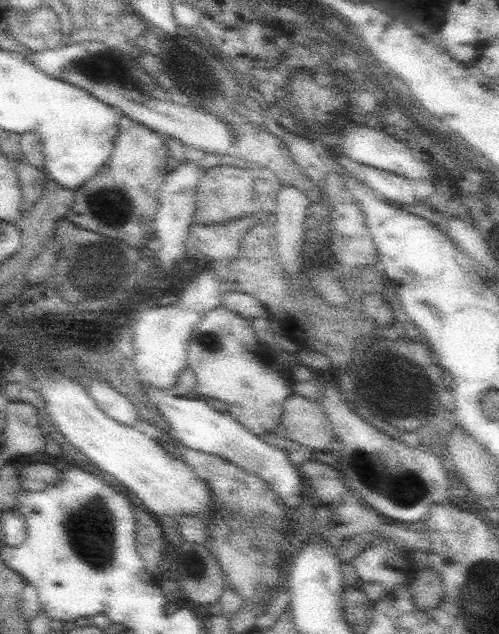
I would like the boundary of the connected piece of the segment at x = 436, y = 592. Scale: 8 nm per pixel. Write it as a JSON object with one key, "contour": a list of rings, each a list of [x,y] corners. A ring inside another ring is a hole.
{"contour":[[[429,568],[419,570],[417,576],[413,576],[411,584],[409,584],[409,592],[413,598],[413,604],[417,610],[433,610],[437,608],[437,604],[441,602],[443,596],[443,588],[441,588],[441,578],[437,572]]]}

